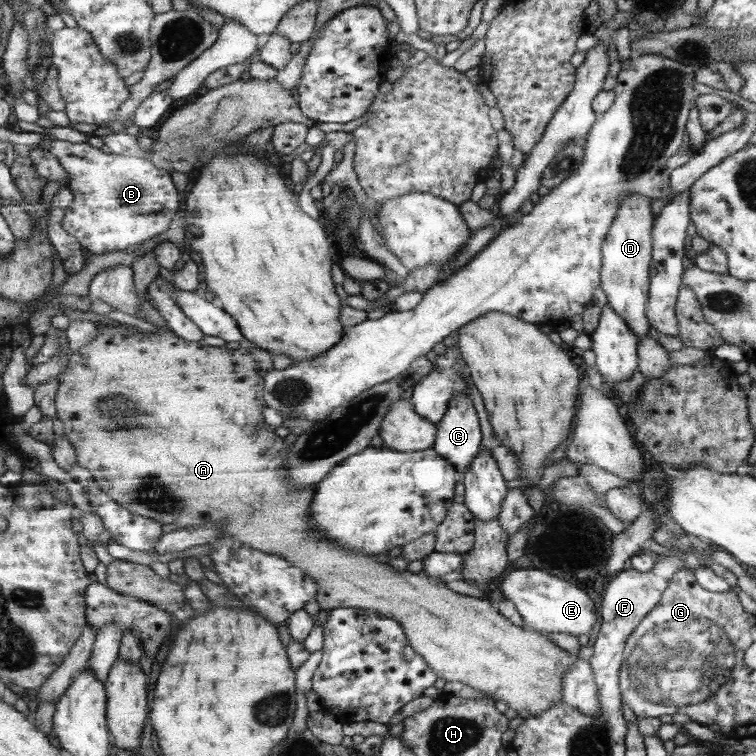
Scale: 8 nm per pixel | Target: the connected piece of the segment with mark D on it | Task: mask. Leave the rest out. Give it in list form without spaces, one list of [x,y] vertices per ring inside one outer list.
[[[630,194],[622,201],[617,210],[616,220],[605,237],[604,264],[601,266],[601,289],[606,293],[607,304],[629,326],[629,329],[638,337],[648,334],[652,324],[648,317],[649,287],[652,285],[653,262],[653,224],[656,220],[652,209],[652,198]]]

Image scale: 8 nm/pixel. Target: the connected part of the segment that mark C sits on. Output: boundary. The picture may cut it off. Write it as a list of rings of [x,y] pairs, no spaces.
[[[465,392],[458,393],[449,405],[448,412],[437,424],[437,438],[433,449],[465,474],[480,453],[480,446],[482,434],[472,400]]]

